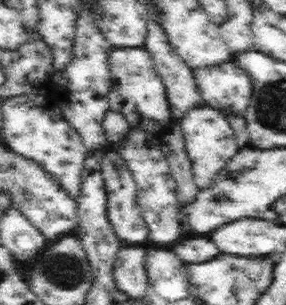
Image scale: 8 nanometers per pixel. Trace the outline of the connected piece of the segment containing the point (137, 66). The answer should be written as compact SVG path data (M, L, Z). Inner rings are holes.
M113 47L109 59L111 73L115 74L115 85L106 98L111 111L123 114L132 127L137 127L145 119L165 125L176 121L171 115L166 84L161 74L155 70L155 62L145 47Z

